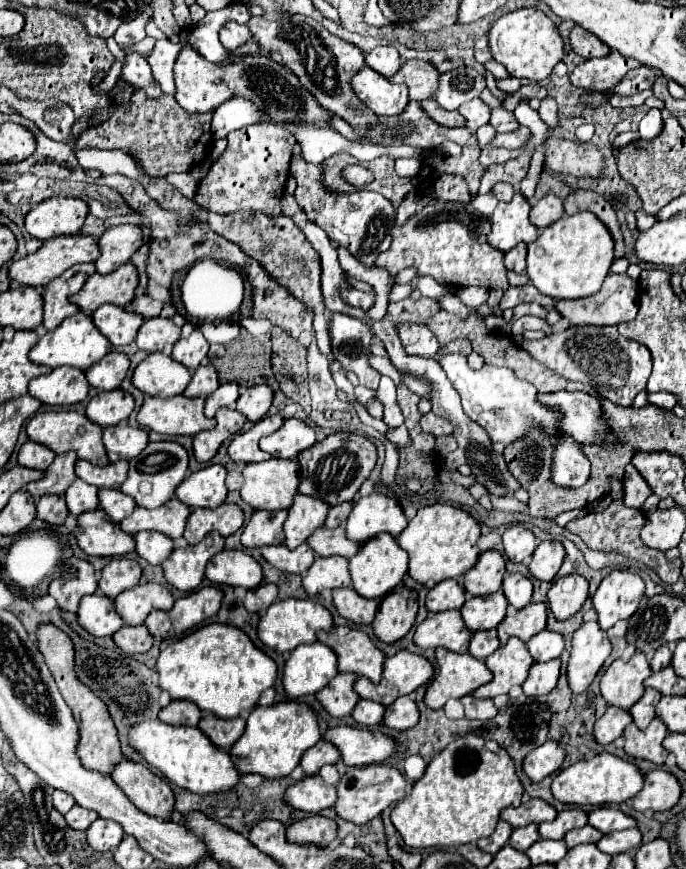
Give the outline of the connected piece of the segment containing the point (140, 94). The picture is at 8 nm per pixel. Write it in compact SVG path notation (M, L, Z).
M136 89L130 97L130 107L120 107L108 121L100 127L86 129L78 141L78 149L96 147L96 149L120 149L130 157L136 157L142 163L142 169L148 175L166 173L188 173L192 167L200 165L208 157L208 149L196 149L196 143L204 133L210 131L212 113L188 113L178 107L172 95L160 95L156 99L148 97L142 89Z

